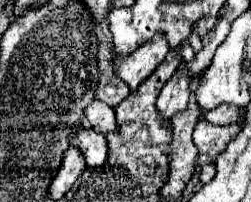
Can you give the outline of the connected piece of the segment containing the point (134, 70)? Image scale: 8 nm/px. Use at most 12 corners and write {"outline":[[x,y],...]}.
{"outline":[[163,32],[129,56],[115,72],[133,90],[153,74],[171,46]]}

